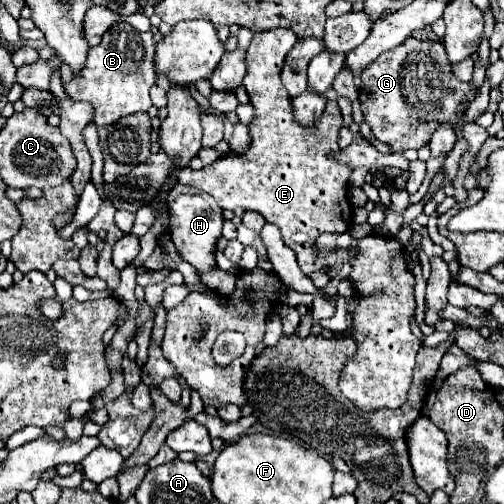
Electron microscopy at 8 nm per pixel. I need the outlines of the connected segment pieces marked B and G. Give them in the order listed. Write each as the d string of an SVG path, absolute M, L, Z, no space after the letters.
M110 28L102 42L90 48L86 64L76 80L64 84L64 90L72 96L72 100L84 100L94 106L94 124L96 128L104 128L120 120L122 116L130 116L134 112L146 112L150 102L150 86L156 82L154 70L154 42L152 32L138 32L132 28Z
M408 36L392 52L384 52L362 72L362 112L376 140L392 146L392 152L422 148L430 142L432 132L444 120L456 124L456 108L478 93L471 82L460 82L450 68L442 42L420 42Z

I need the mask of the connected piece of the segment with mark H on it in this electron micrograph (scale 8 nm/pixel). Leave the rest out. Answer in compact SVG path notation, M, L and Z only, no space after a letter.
M178 182L168 194L168 210L170 210L170 236L182 258L190 262L198 272L210 272L216 266L214 250L222 234L224 222L222 210L216 204L216 200L198 188L184 186Z

